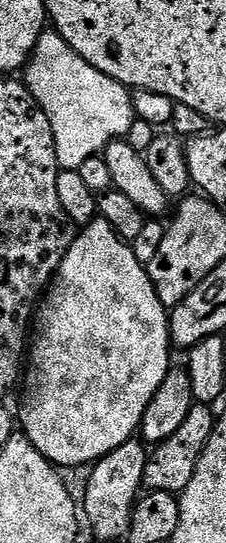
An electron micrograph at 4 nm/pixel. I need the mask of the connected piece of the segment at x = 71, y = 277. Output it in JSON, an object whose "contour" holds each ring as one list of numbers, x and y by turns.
{"contour":[[101,217,82,227,72,237,71,247,67,255,61,260,55,277,51,279,37,309,33,315,33,337,29,342,29,365,25,370,25,382,27,387,23,390,23,407,17,410,17,422,21,425,22,433,35,445,37,452,44,454,52,466,64,468,63,466,90,467,109,452,121,448,121,444,132,441,136,437,141,420,145,416,145,408,149,408,149,400,161,388,161,380,165,380,167,373,173,369,171,362,173,347,171,344,171,324,169,321,168,307,161,304,157,292,147,275,147,268,137,260,137,256,131,251,130,245,113,232,113,228]]}

